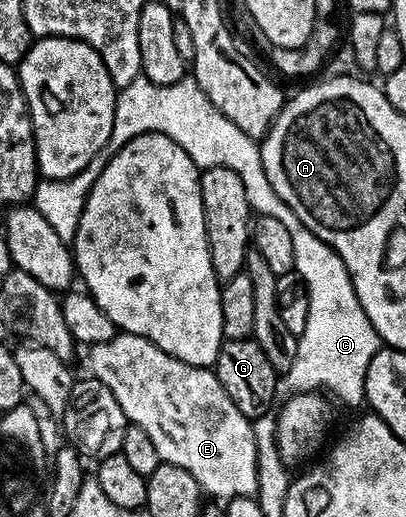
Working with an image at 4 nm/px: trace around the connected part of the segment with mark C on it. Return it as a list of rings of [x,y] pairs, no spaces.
[[[139,77],[133,79],[126,87],[121,88],[114,96],[112,133],[100,149],[100,153],[96,153],[96,157],[92,157],[92,161],[88,161],[88,165],[72,177],[67,179],[39,178],[38,183],[34,186],[32,205],[38,210],[40,217],[44,217],[44,221],[48,221],[48,225],[52,225],[52,229],[56,232],[56,237],[60,237],[60,241],[64,241],[67,245],[73,244],[76,229],[80,223],[80,213],[84,209],[84,205],[88,201],[88,193],[92,189],[92,185],[96,185],[96,177],[100,177],[104,165],[108,165],[110,158],[125,143],[132,141],[138,135],[153,131],[172,137],[172,141],[176,141],[176,145],[180,145],[184,149],[184,153],[188,153],[188,157],[192,157],[192,161],[199,169],[227,167],[235,171],[239,175],[240,181],[244,181],[244,193],[248,193],[248,205],[251,212],[255,216],[276,217],[276,221],[281,221],[288,228],[289,235],[292,236],[292,250],[296,256],[294,270],[300,273],[300,277],[304,277],[304,281],[308,285],[310,308],[308,309],[308,325],[304,325],[304,333],[298,336],[296,361],[292,361],[292,369],[281,372],[278,380],[278,395],[289,397],[295,393],[329,392],[335,400],[338,398],[340,402],[347,403],[350,407],[363,406],[366,398],[368,361],[372,361],[372,357],[378,352],[380,340],[372,321],[368,321],[368,317],[356,297],[356,289],[352,285],[352,277],[348,273],[344,261],[327,243],[320,241],[320,237],[316,237],[316,233],[309,231],[304,225],[304,221],[300,221],[300,217],[296,217],[296,213],[292,213],[292,209],[288,209],[288,205],[284,205],[284,201],[280,201],[280,197],[276,197],[276,189],[272,189],[272,185],[268,181],[268,173],[264,173],[261,146],[255,140],[250,139],[248,133],[236,129],[236,125],[232,125],[232,121],[228,121],[228,117],[224,117],[214,108],[212,101],[208,101],[208,97],[198,88],[198,83],[193,77],[181,79],[172,85],[156,85],[144,77]]]

